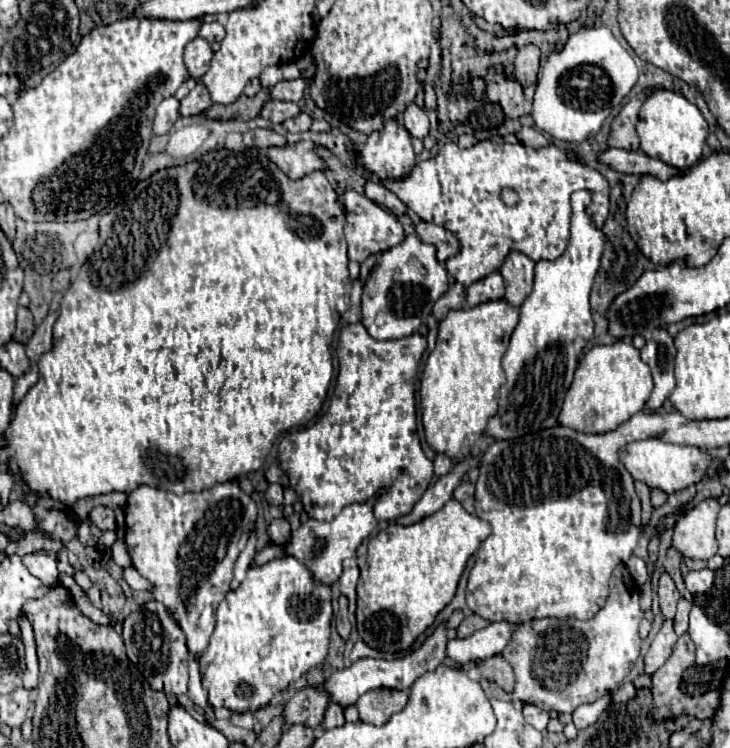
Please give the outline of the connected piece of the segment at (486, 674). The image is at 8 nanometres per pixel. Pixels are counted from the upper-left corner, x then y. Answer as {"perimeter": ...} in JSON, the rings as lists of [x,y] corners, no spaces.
{"perimeter":[[[502,654],[484,658],[484,660],[476,660],[476,666],[478,666],[478,670],[480,670],[484,680],[496,682],[504,692],[514,690],[516,676],[514,676],[514,670],[512,670],[510,662]]]}

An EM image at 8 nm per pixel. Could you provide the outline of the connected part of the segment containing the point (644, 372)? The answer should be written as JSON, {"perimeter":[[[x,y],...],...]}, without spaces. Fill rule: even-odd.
{"perimeter":[[[618,340],[608,346],[590,348],[580,360],[574,380],[564,396],[558,424],[582,434],[606,434],[640,412],[652,394],[650,368],[640,360],[640,352]]]}

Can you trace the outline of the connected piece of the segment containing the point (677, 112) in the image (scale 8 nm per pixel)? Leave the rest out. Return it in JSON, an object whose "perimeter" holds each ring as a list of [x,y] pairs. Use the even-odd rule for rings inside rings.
{"perimeter":[[[654,90],[642,104],[636,130],[640,134],[640,148],[650,158],[660,158],[668,166],[684,170],[692,168],[700,160],[708,136],[708,122],[682,94],[672,90]]]}

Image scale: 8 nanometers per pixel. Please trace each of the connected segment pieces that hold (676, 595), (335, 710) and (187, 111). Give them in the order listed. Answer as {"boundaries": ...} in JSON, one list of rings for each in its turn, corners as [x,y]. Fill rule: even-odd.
{"boundaries":[[[[668,574],[660,576],[660,588],[658,588],[658,596],[660,596],[660,610],[664,614],[666,620],[672,620],[676,614],[676,604],[680,600],[680,592],[676,590],[672,578]]],[[[330,702],[328,704],[328,708],[326,708],[326,714],[324,714],[324,722],[322,722],[322,730],[330,730],[330,728],[338,728],[338,726],[342,726],[346,720],[344,720],[344,710],[338,706],[338,704],[334,704],[334,702]]],[[[198,82],[196,88],[180,102],[180,114],[182,114],[182,116],[202,114],[202,112],[208,110],[210,106],[212,106],[212,100],[210,100],[208,90]]]]}

